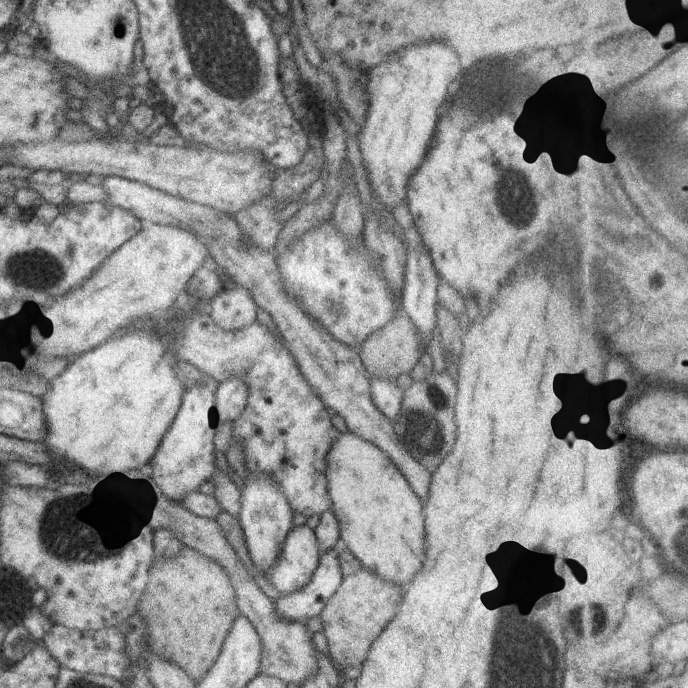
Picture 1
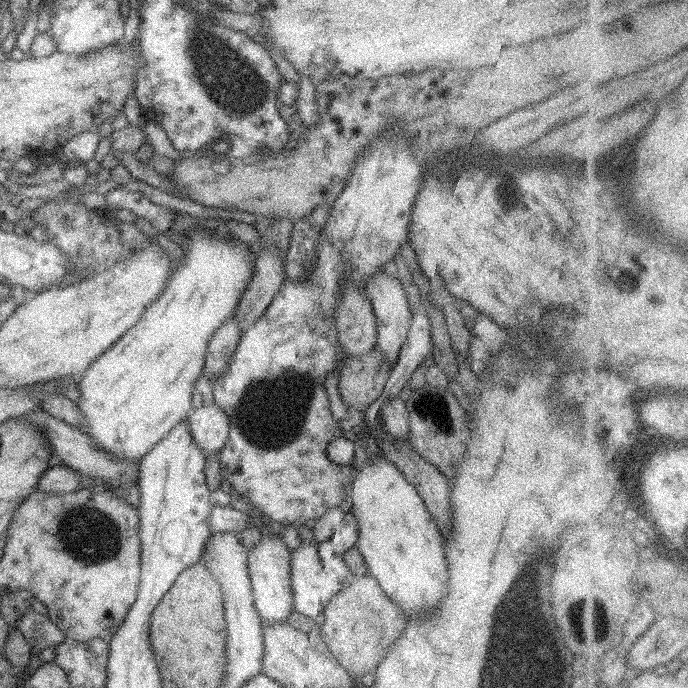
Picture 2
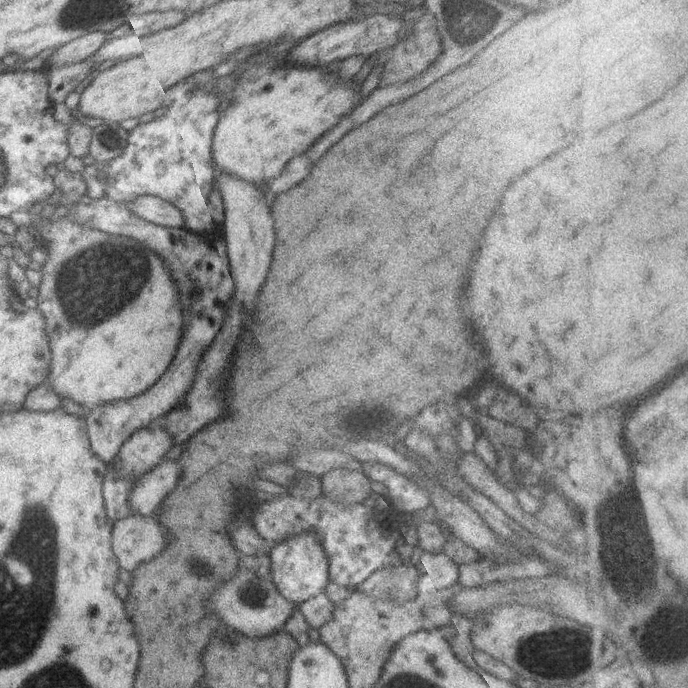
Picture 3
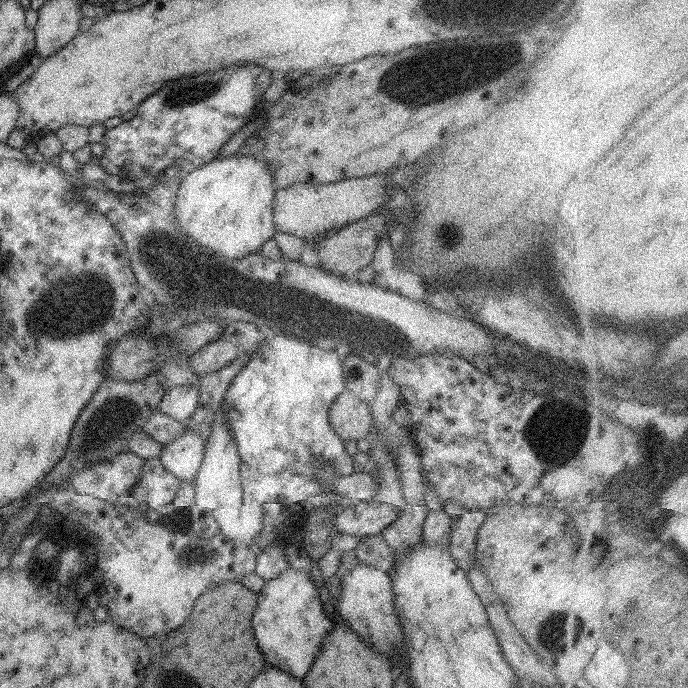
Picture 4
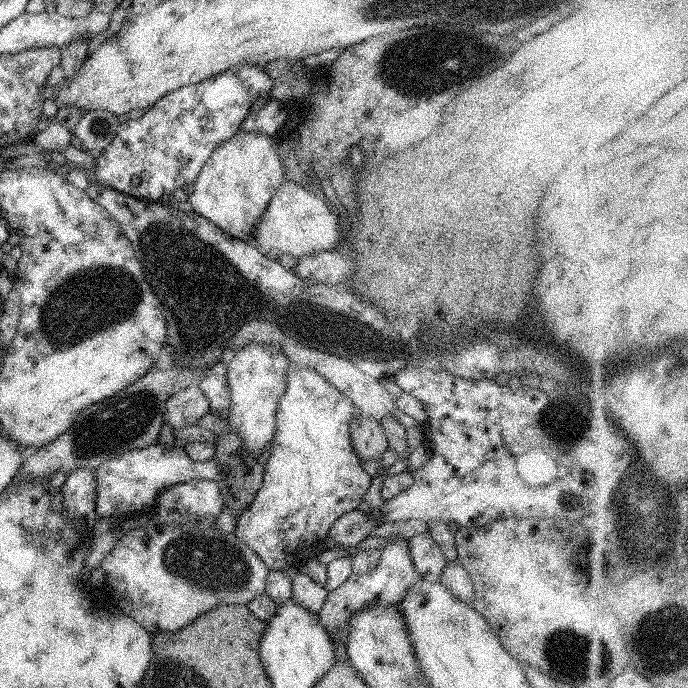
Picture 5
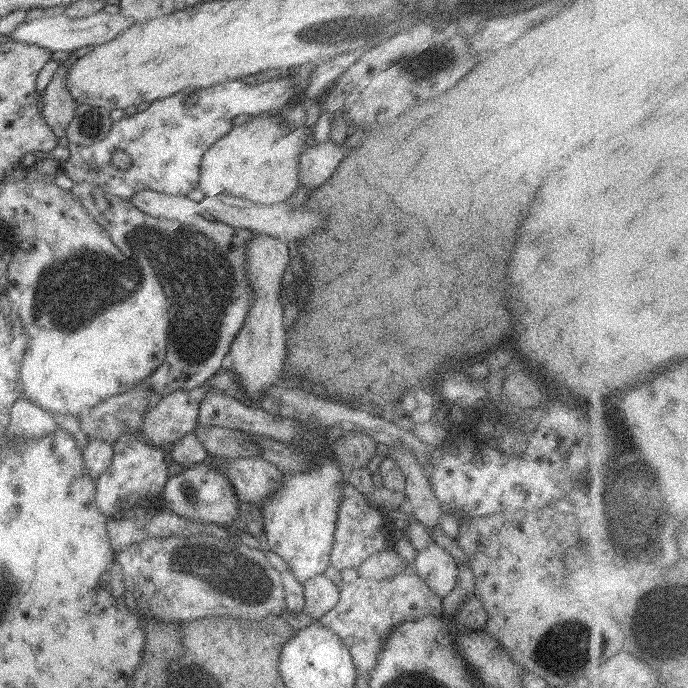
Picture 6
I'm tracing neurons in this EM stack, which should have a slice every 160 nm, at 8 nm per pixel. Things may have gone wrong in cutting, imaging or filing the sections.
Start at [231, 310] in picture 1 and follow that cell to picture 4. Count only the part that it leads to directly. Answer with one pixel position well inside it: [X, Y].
[181, 404]

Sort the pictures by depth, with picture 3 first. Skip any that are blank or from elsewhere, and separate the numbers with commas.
3, 6, 5, 4, 2, 1

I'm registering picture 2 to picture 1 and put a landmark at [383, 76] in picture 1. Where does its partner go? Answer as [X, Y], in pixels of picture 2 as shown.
[381, 85]

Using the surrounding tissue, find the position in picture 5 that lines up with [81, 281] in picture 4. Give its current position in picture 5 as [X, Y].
[107, 288]

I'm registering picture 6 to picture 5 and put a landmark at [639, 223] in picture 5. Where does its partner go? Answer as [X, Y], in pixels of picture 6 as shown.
[644, 228]

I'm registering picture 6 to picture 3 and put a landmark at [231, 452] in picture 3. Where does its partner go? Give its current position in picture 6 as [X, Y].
[239, 430]

